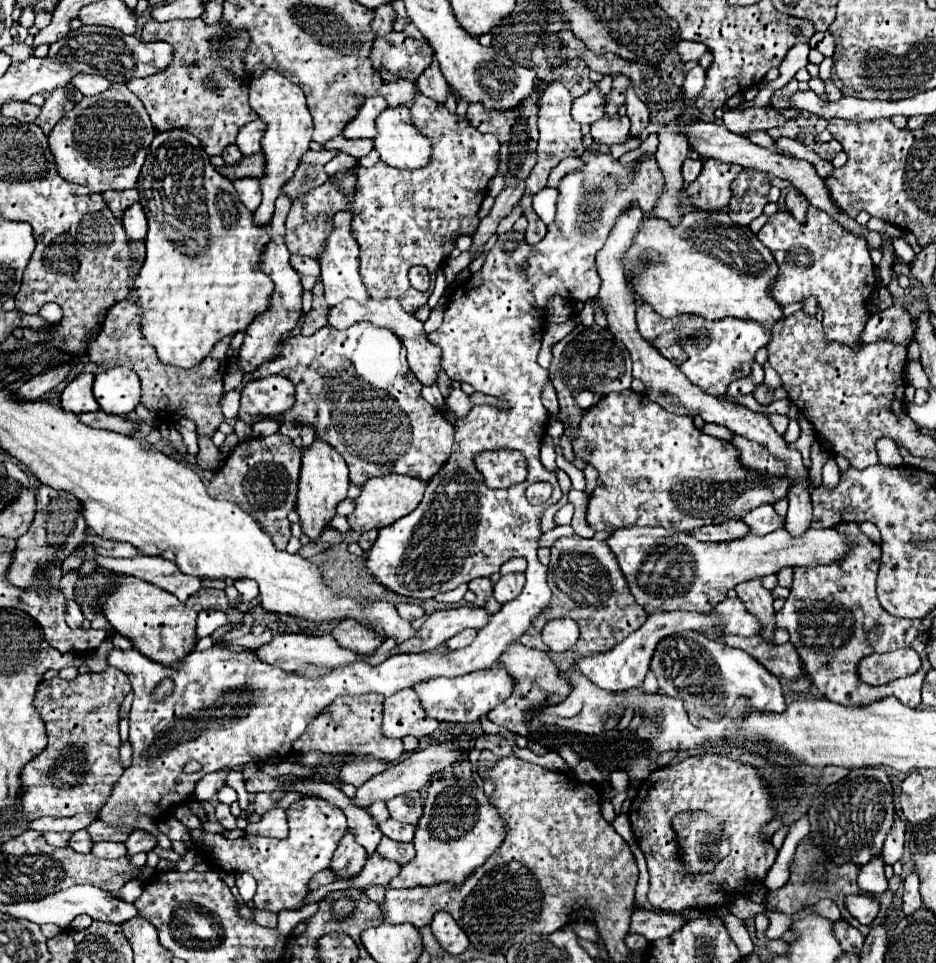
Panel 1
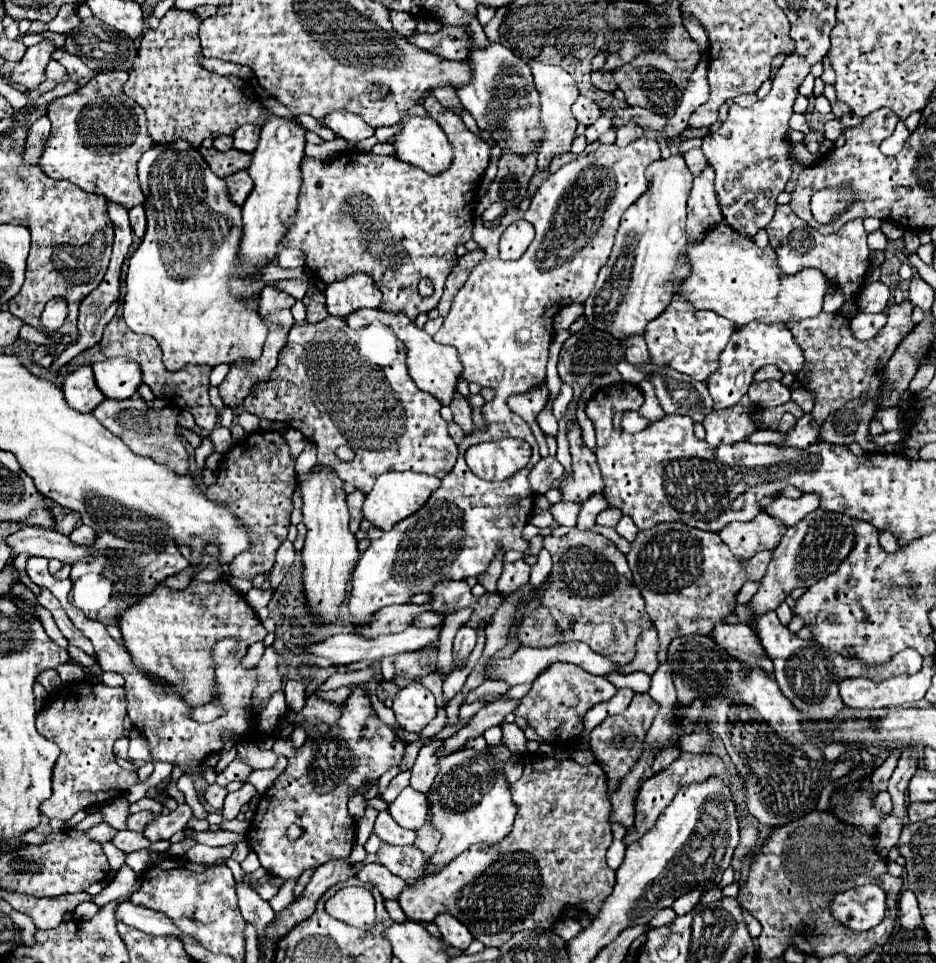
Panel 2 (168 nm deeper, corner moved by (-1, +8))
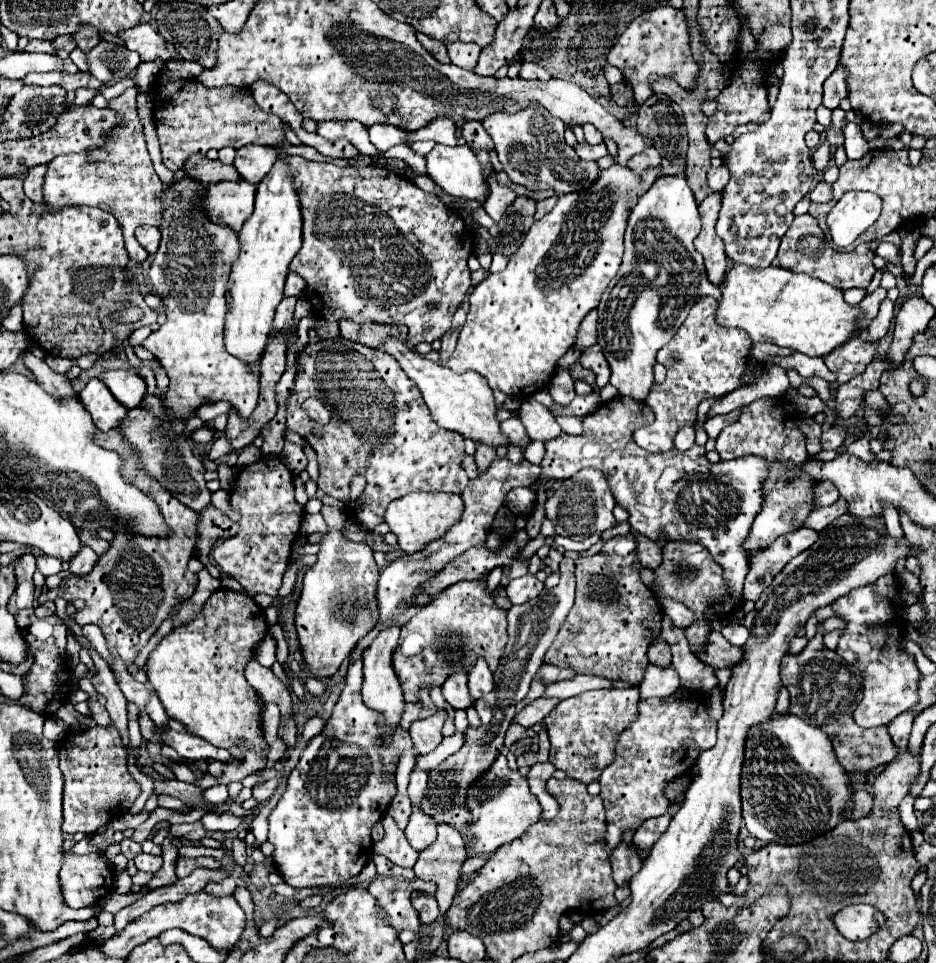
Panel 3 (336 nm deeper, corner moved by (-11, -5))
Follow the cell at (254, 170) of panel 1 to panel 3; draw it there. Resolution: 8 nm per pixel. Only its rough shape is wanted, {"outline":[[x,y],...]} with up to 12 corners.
{"outline":[[193,154],[185,176],[203,184],[239,180],[233,166]]}

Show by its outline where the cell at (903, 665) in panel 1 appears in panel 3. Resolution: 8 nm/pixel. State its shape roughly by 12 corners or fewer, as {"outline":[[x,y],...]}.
{"outline":[[821,624],[781,680],[789,712],[829,734],[847,772],[897,756],[887,728],[861,728],[855,666],[823,644]]}

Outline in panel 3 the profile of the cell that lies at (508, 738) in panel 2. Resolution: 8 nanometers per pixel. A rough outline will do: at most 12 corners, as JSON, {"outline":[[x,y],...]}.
{"outline":[[503,754],[469,786],[469,856],[495,852],[541,816]]}

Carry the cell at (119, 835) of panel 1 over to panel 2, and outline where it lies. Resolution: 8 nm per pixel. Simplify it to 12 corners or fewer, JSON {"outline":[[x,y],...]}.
{"outline":[[149,811],[131,813],[127,817],[129,831],[141,831],[149,819]]}

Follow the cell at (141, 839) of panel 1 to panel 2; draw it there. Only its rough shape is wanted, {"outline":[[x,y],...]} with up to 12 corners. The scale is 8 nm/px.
{"outline":[[179,805],[145,825],[149,841],[169,839],[183,831],[191,819],[191,807]]}

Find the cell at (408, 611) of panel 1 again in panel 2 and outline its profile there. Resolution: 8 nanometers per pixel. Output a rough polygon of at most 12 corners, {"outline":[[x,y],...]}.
{"outline":[[425,611],[413,619],[413,625],[433,627],[443,623],[443,617],[433,611]]}

